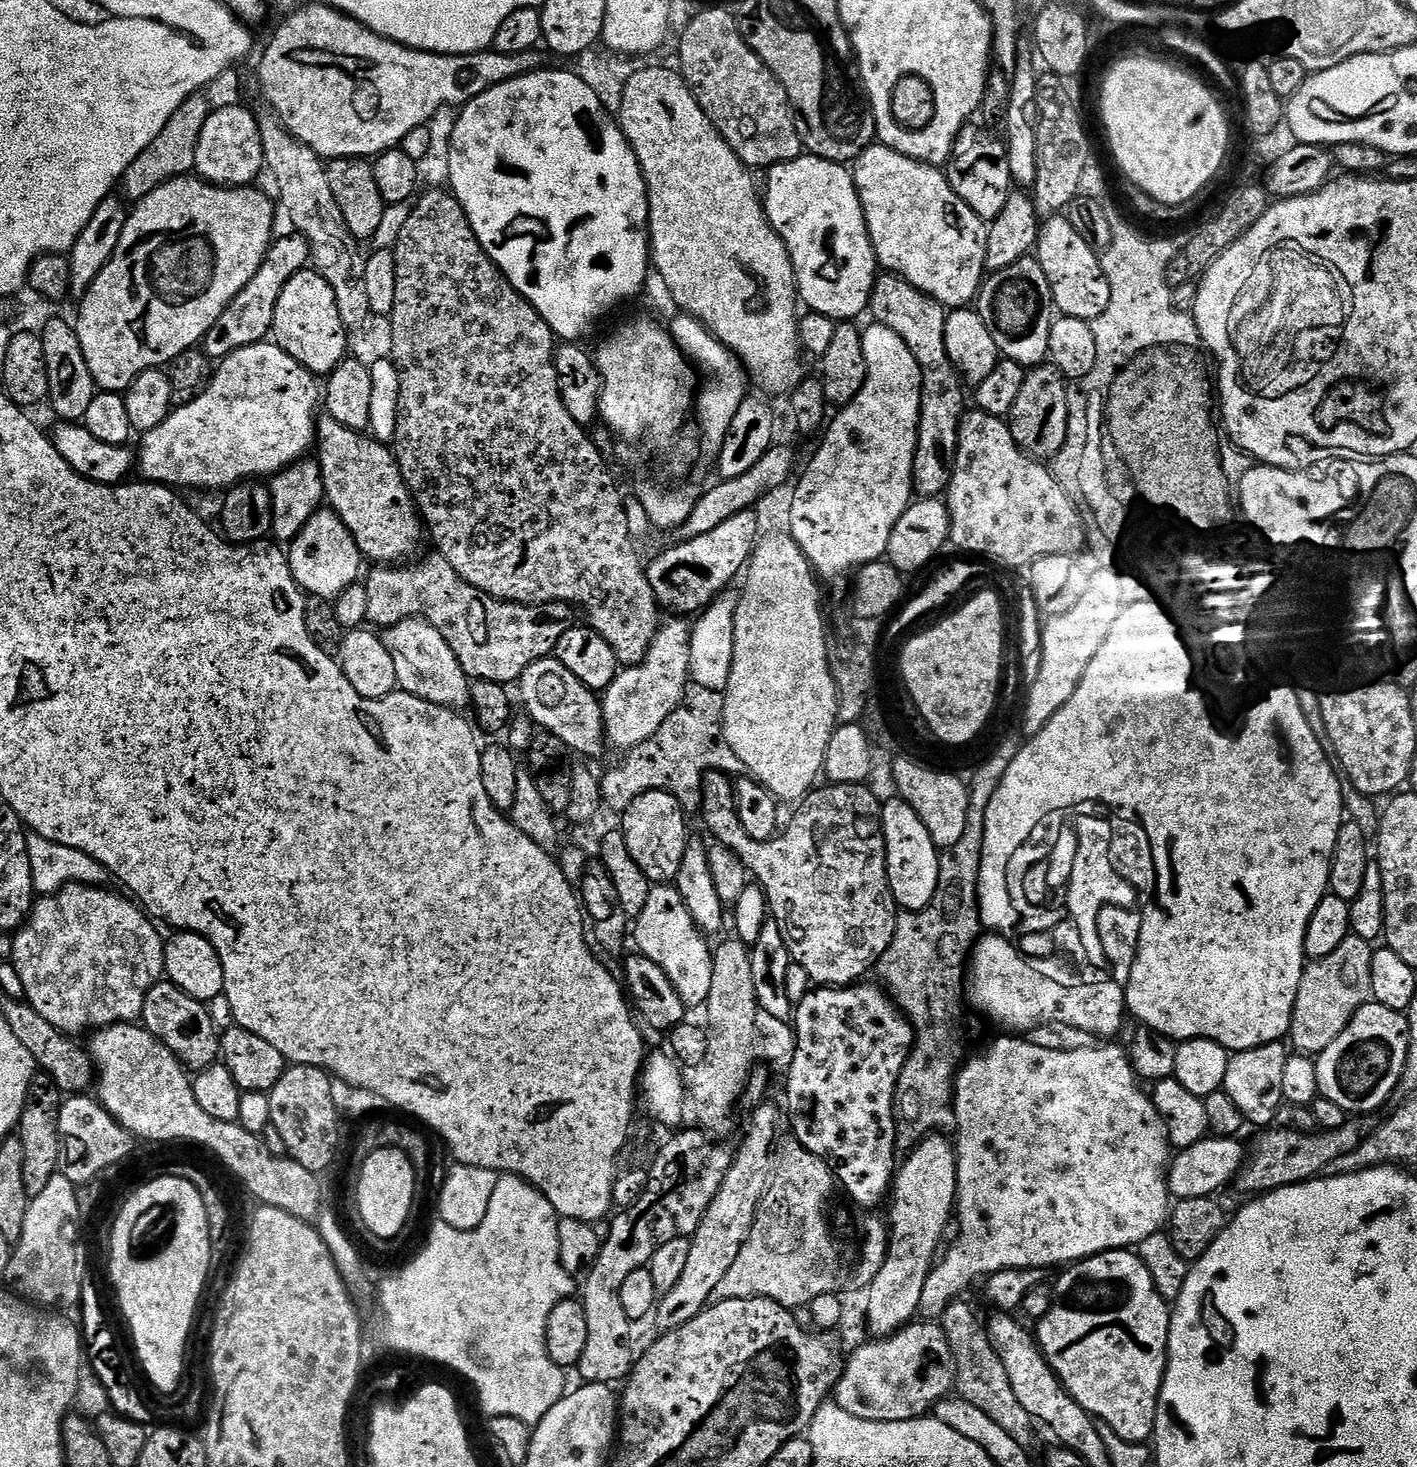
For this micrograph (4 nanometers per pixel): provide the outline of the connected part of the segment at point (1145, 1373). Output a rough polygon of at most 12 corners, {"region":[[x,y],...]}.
{"region":[[1132,1250],[1077,1260],[1034,1335],[1064,1389],[1153,1439],[1170,1304]]}

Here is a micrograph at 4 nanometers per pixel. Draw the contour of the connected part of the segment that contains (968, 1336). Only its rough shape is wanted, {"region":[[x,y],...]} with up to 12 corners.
{"region":[[963,1299],[938,1324],[955,1395],[1031,1449],[1036,1422],[1011,1389],[987,1331]]}

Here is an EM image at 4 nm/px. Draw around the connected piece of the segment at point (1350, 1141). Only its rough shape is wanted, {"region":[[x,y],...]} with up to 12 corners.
{"region":[[1368,1118],[1310,1133],[1269,1127],[1235,1187],[1248,1194],[1319,1177],[1374,1131]]}

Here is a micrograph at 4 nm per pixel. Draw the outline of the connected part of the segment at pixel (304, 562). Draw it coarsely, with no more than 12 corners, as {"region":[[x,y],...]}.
{"region":[[331,510],[286,555],[309,597],[335,601],[361,579],[361,550]]}

